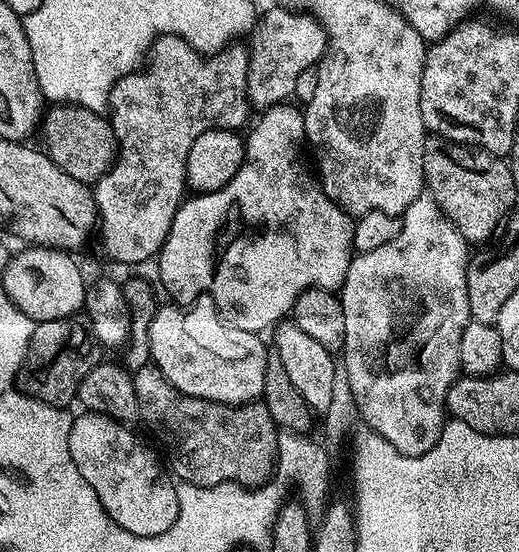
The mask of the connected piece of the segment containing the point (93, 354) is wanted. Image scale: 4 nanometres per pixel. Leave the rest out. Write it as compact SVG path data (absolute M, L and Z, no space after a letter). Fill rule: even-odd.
M81 317L43 321L33 328L29 353L17 370L16 390L32 399L43 401L52 407L70 406L77 398L77 390L92 367L103 359L103 348L88 321Z

